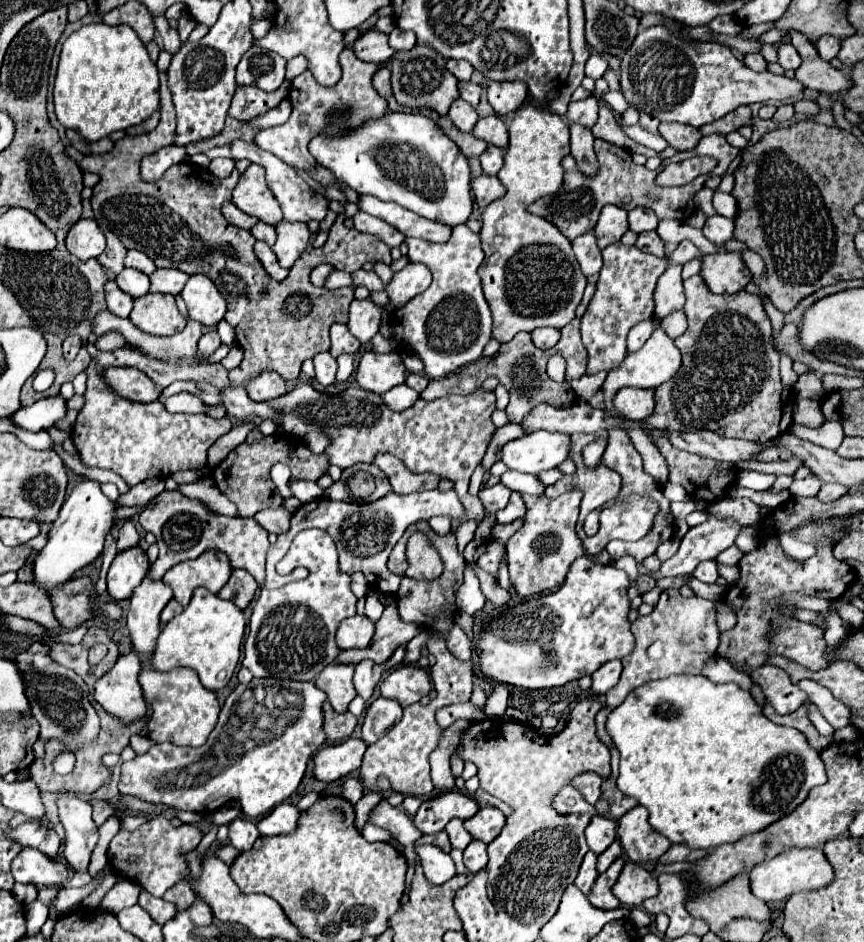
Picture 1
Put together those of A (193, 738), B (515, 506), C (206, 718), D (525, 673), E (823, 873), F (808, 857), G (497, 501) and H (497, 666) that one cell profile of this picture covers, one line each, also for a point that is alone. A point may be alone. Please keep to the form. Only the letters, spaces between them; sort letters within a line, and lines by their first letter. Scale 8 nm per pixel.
A C
B
D H
E F
G

